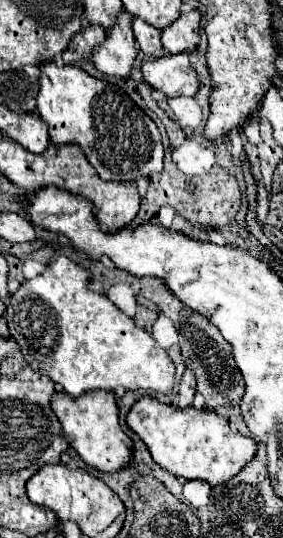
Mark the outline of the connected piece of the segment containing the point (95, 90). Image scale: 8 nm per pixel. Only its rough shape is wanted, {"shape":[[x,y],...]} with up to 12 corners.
{"shape":[[39,65],[51,143],[105,181],[151,177],[159,129],[121,87]]}

